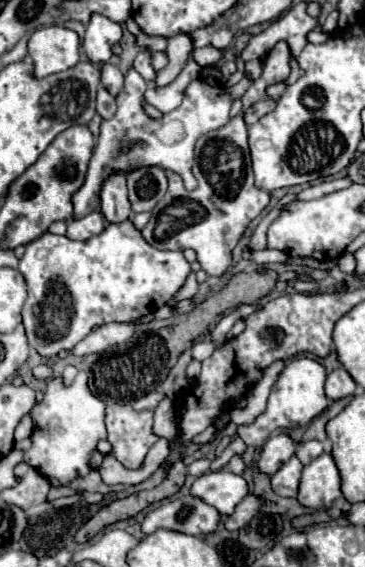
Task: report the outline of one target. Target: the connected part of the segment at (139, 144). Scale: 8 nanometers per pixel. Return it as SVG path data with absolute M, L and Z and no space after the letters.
M129 68L125 74L125 88L117 96L117 112L113 118L101 122L101 134L97 138L97 144L95 144L95 150L93 150L93 156L89 162L85 184L73 196L75 218L81 218L81 216L99 208L101 184L105 178L109 178L111 174L117 174L117 172L129 174L135 168L159 166L163 170L171 170L171 172L179 174L183 178L183 184L187 190L197 188L197 180L191 172L195 142L203 134L207 134L211 130L219 130L229 122L229 118L231 118L229 108L231 108L233 100L241 98L247 92L247 88L251 86L251 82L253 80L243 78L229 92L229 90L219 90L219 88L207 86L207 82L197 78L185 88L185 96L183 96L183 102L179 108L153 120L143 110L143 102L145 102L143 94L147 90L147 82L139 76L139 72L135 68Z

